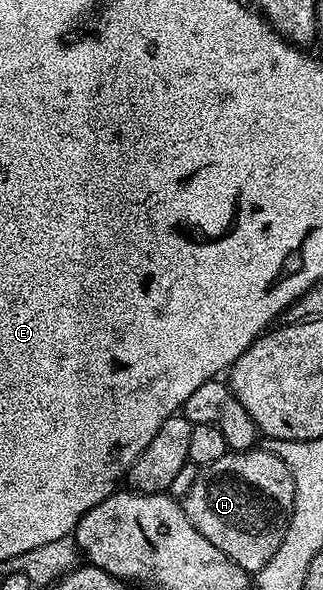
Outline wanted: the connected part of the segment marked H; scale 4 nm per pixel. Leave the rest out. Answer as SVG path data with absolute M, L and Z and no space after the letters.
M251 449L227 453L220 457L220 461L212 461L212 465L201 468L197 474L186 491L186 499L181 500L188 521L192 521L201 535L208 537L208 541L212 541L216 549L224 552L246 572L257 573L264 569L264 565L272 561L272 553L280 549L280 541L284 541L284 533L294 511L294 478L288 465L284 465L284 461L280 461L280 457L276 457L271 451Z

